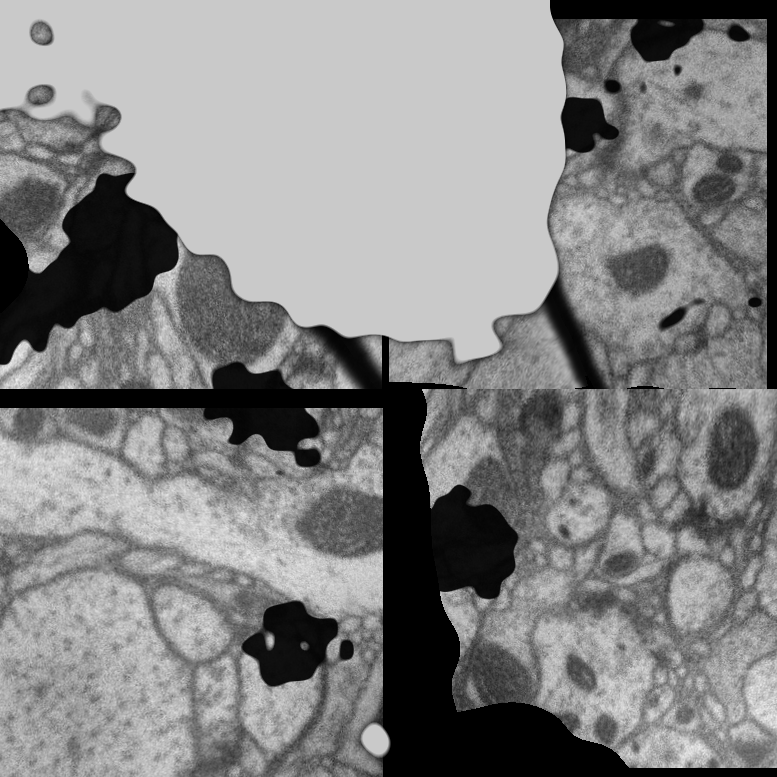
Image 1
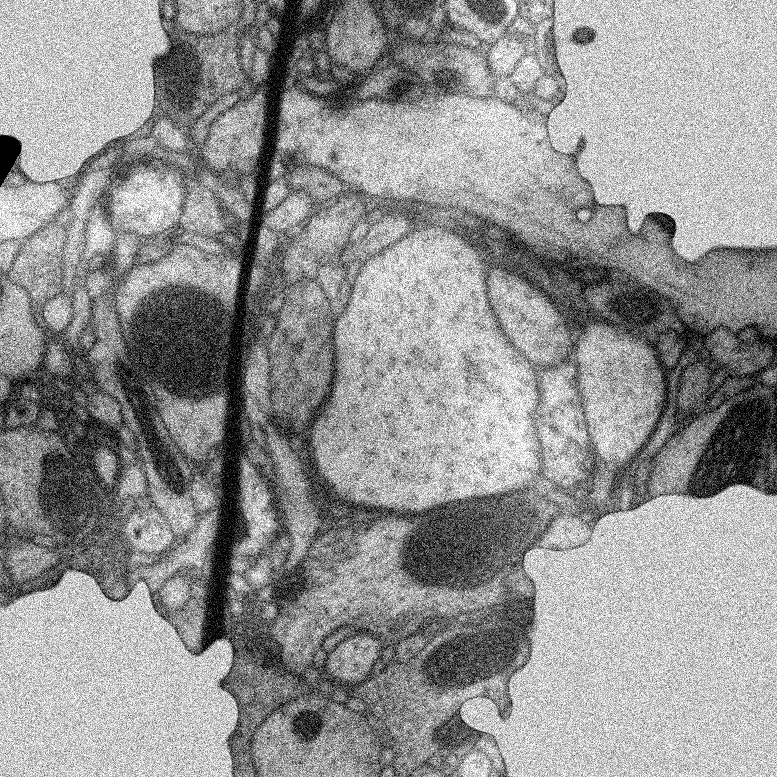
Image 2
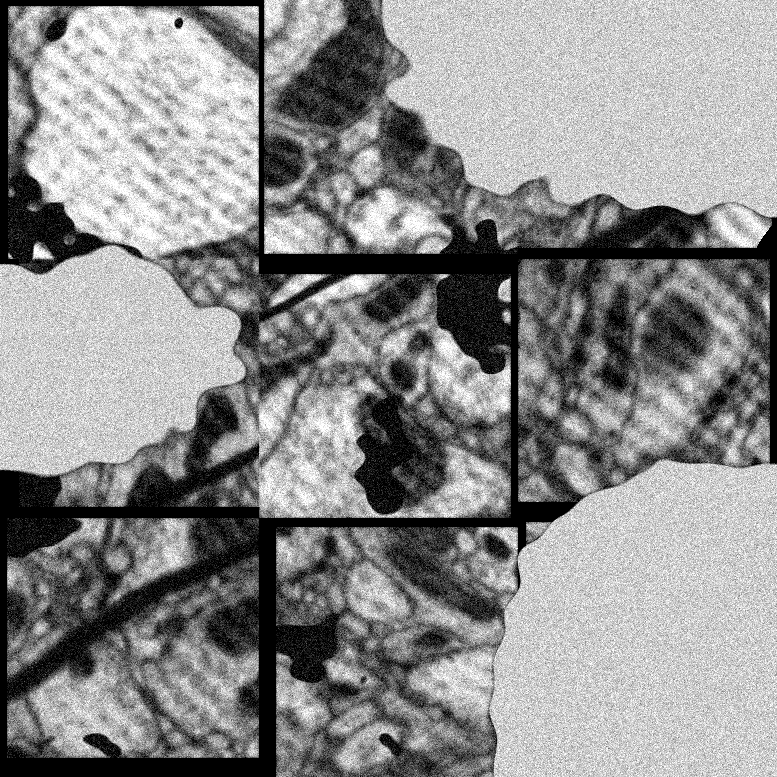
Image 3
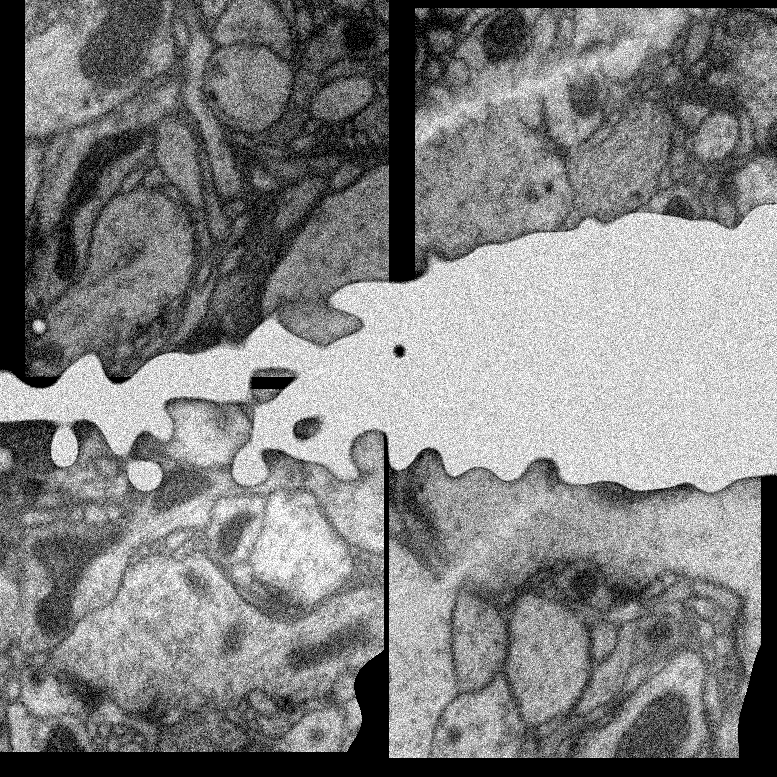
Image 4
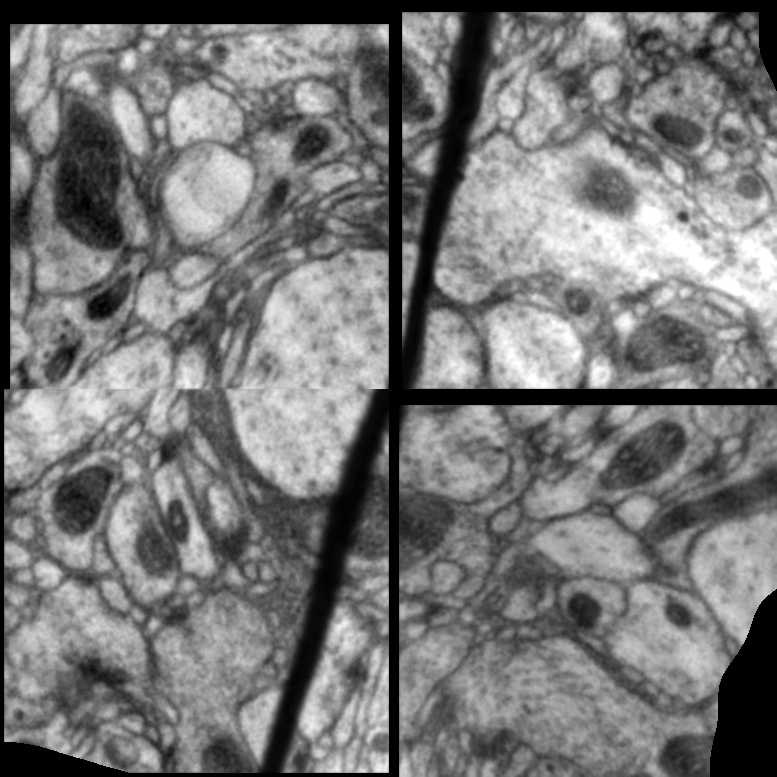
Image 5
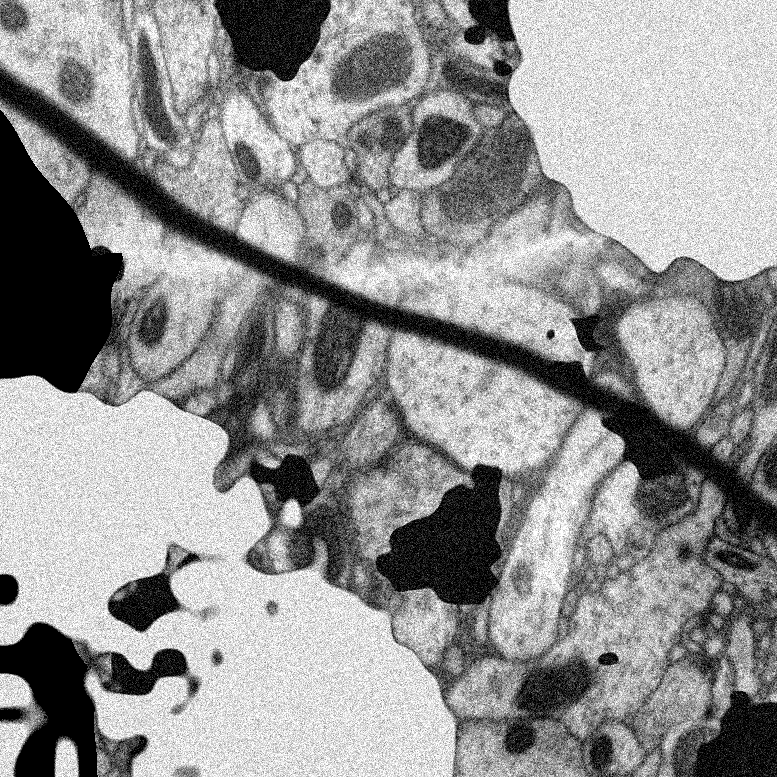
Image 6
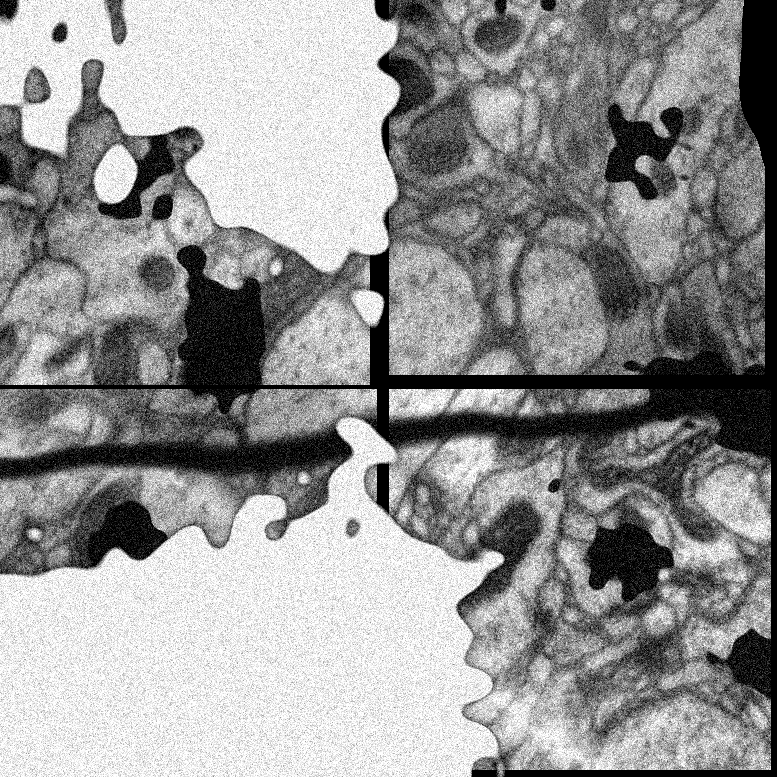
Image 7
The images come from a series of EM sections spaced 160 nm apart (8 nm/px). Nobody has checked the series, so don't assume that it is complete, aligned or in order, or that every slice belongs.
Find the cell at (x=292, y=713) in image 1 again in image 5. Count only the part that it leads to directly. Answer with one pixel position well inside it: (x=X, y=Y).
(x=536, y=357)

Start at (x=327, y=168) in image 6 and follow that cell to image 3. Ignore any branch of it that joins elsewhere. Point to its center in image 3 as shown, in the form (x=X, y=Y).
(x=374, y=595)

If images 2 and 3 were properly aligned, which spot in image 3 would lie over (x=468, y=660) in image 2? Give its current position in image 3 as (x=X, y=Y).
(x=239, y=634)

